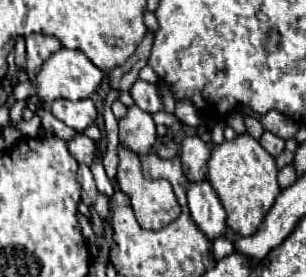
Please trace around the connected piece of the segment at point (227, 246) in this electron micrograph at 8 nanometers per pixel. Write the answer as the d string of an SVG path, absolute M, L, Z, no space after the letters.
M217 237L217 239L213 241L213 253L215 253L215 259L217 259L217 261L229 257L233 251L235 251L235 249L233 249L233 243L227 241L225 237Z

